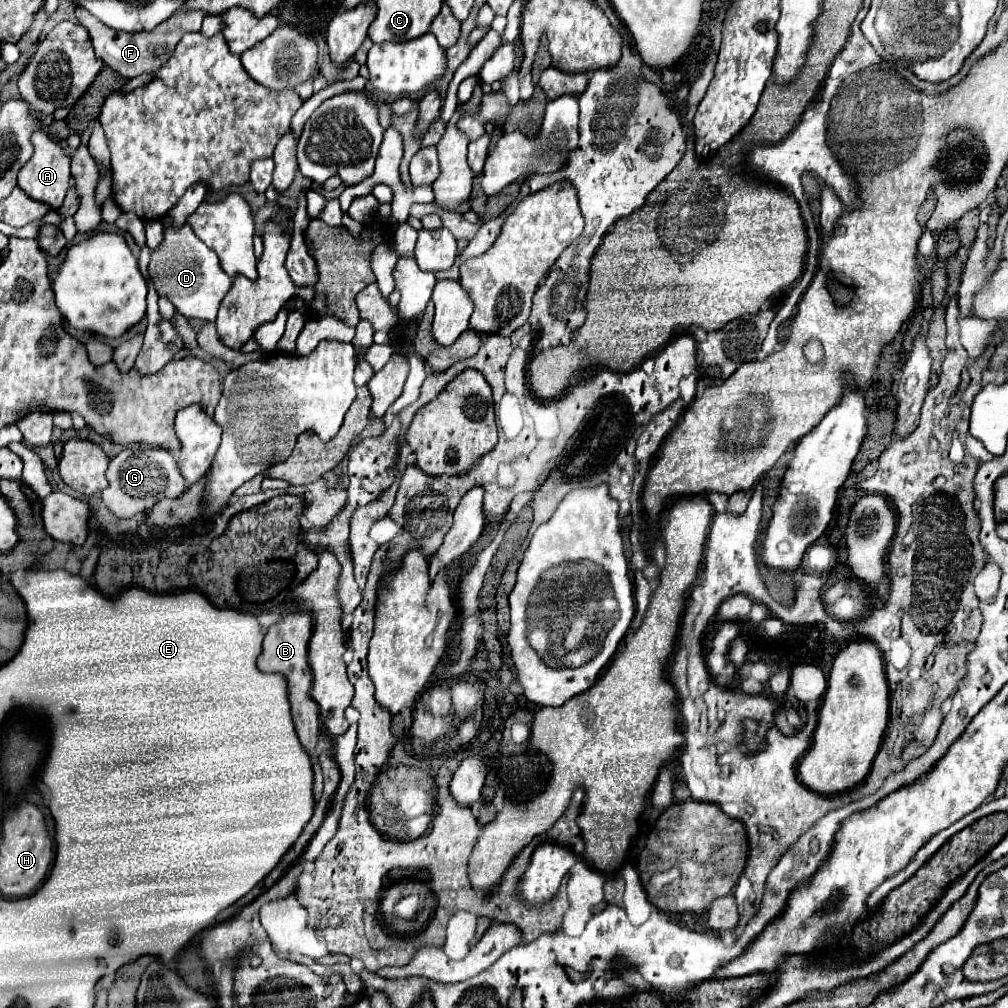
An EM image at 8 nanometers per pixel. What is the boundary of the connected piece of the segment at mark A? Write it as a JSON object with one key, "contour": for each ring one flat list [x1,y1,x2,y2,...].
{"contour":[[37,131,33,137,33,159,19,171,19,187,35,201,41,201,45,205,49,205,53,211,57,211,65,199,65,193,69,189,69,181,71,181,71,157,65,153,65,149,55,143,47,133]]}

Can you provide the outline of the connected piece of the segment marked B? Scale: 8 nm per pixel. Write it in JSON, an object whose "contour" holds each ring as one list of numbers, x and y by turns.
{"contour":[[289,613,289,615,285,615,265,635,263,651,257,659,257,667,259,667,259,671,265,671,265,673,281,673,287,681,287,695,289,695,289,703,291,703,293,723,295,723,299,741,301,741,303,749,311,755,311,763,313,763,313,799,317,803,321,793,323,793,323,775,321,775,319,759,317,759,317,753,315,753,315,745,317,745,317,739,319,739,319,733,321,733,321,725,319,725,319,707,311,699,311,693,309,693,311,691,311,681,313,681,309,659,307,659,309,637,311,637,311,613]]}

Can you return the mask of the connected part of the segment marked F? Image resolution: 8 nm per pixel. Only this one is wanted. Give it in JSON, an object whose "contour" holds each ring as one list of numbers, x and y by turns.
{"contour":[[81,7,75,9,75,17,89,31,91,43,95,47,95,57,101,59,103,65,109,67,111,71,123,75,125,79,133,79,141,73,155,73,157,67,161,67,173,55,175,43,179,43,179,39,185,33,201,31,201,21,203,21,205,13,201,13,201,11,177,11,175,15,171,15,171,19,163,21,153,31,145,31,145,33,125,33,125,31,111,29,105,23,101,23,99,19,95,19,89,11,83,11]]}

